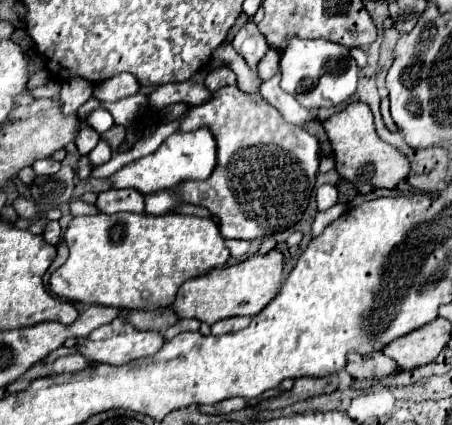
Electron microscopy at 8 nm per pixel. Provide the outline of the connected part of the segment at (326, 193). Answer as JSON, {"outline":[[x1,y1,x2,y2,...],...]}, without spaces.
{"outline":[[324,184,318,188,318,210,328,210,330,206,334,206,337,201,337,188,333,185]]}

